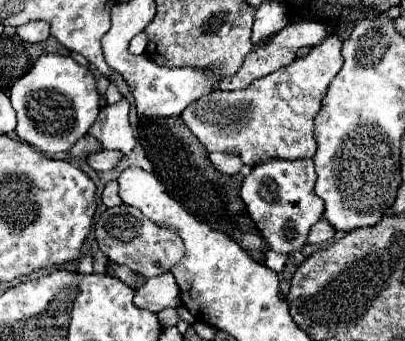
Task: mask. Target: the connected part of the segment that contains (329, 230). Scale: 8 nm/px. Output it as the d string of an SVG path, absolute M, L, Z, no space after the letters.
M319 220L319 222L309 230L307 242L309 242L309 244L325 244L325 242L329 242L333 236L335 236L335 228L333 228L329 222Z

